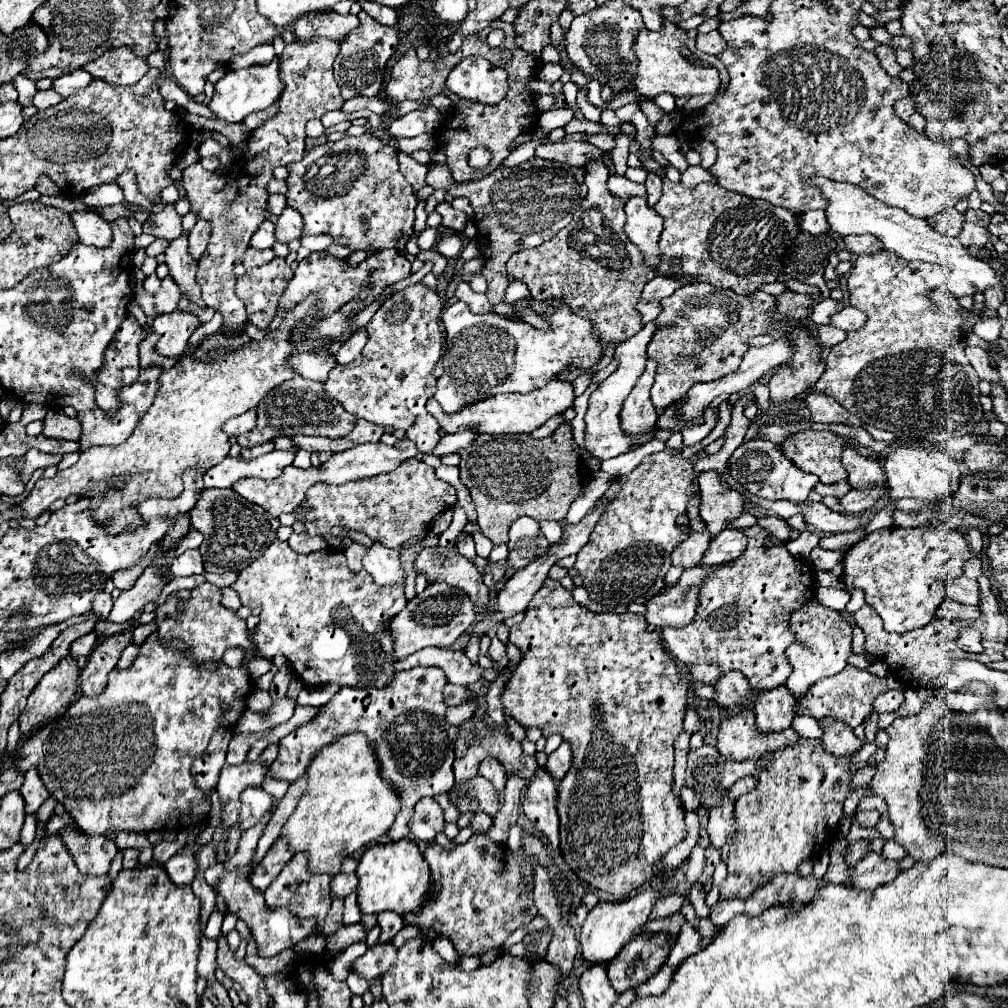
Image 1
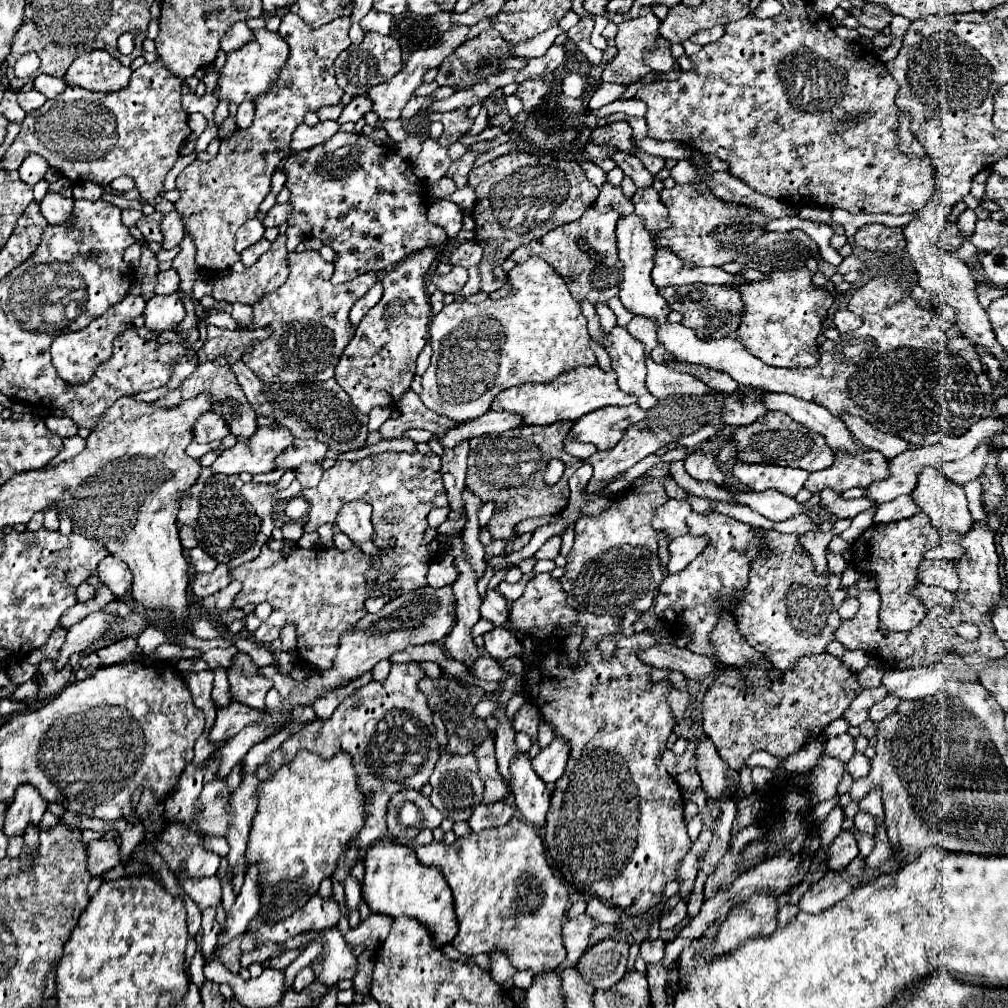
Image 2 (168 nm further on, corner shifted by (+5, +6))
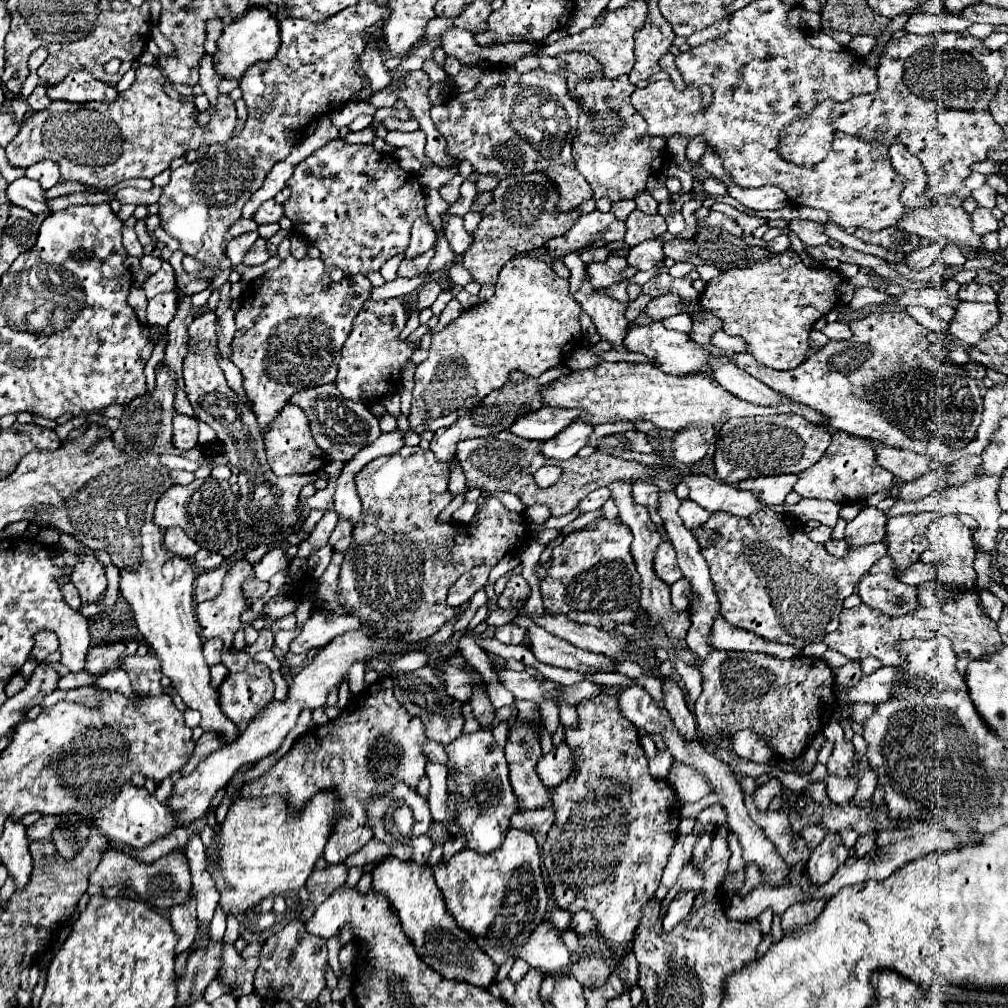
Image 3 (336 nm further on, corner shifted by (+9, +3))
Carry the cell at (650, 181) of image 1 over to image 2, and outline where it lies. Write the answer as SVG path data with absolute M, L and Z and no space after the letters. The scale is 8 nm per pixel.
M655 188L637 190L635 196L631 198L631 202L635 206L633 214L643 220L643 226L647 232L659 234L659 232L671 228L671 222L667 218L667 208L659 200L659 194L655 192Z

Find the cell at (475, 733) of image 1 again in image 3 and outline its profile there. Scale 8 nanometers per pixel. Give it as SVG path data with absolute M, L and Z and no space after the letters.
M429 665L417 669L417 671L407 671L407 673L399 673L397 677L393 677L393 689L395 689L395 697L397 701L411 713L417 715L427 731L427 737L447 745L453 743L455 739L459 739L459 735L463 735L463 705L455 699L451 699L451 695L447 695L443 681L439 679L437 671Z

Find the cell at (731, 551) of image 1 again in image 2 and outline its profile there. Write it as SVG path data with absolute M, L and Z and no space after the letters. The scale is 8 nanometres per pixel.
M685 534L685 536L671 540L671 544L669 544L669 564L667 564L669 574L677 574L683 568L687 568L689 562L693 562L705 546L707 546L707 538L703 538L703 536Z

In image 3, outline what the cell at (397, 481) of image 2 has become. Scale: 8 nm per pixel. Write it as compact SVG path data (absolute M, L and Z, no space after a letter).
M401 447L395 455L383 455L379 459L373 459L371 463L367 463L367 467L363 467L363 471L359 471L359 475L355 475L355 485L357 485L357 493L361 497L361 503L363 503L363 523L359 523L355 527L355 543L351 545L351 553L349 553L349 559L347 563L343 563L341 567L341 577L339 577L339 587L337 587L337 593L341 597L341 603L345 607L345 611L349 615L355 615L361 619L361 623L377 623L377 625L385 625L385 627L395 627L399 629L399 633L403 635L405 641L411 641L411 643L419 643L419 641L425 641L427 637L431 637L447 619L451 619L453 615L459 613L459 609L453 609L445 603L447 599L447 591L449 587L455 583L455 579L459 575L463 575L465 571L469 571L471 567L477 567L477 565L497 565L499 559L503 559L505 555L511 555L515 553L521 545L527 543L529 539L529 523L523 515L515 513L515 511L509 511L503 507L503 503L497 499L497 497L489 497L485 501L481 508L478 508L472 523L468 527L456 526L453 523L437 523L437 515L451 503L453 495L449 493L447 489L447 481L449 481L449 467L445 463L439 463L435 459L435 455L431 451L423 451L421 447Z

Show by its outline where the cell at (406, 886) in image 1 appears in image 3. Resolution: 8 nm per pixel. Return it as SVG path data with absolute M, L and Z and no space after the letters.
M387 857L373 869L373 889L385 893L391 909L401 921L403 933L415 943L417 955L435 971L439 971L445 979L465 979L467 983L489 987L497 973L497 965L491 961L485 951L477 947L469 933L455 923L451 913L445 907L443 893L439 891L433 871L429 865L417 865L411 861L399 861L395 857Z

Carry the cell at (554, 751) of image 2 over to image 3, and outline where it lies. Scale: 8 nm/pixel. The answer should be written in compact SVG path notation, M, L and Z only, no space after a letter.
M561 743L553 747L547 755L541 755L537 763L539 779L547 789L553 789L559 785L571 771L573 771L573 753L567 743Z

